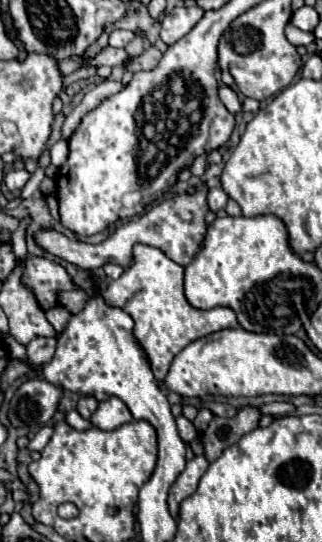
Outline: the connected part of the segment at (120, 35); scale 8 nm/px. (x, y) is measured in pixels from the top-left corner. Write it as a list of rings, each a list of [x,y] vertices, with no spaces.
[[[115,29],[109,37],[109,45],[111,47],[117,47],[117,49],[123,49],[127,47],[131,41],[135,39],[135,35],[131,31],[123,31],[123,29]]]

